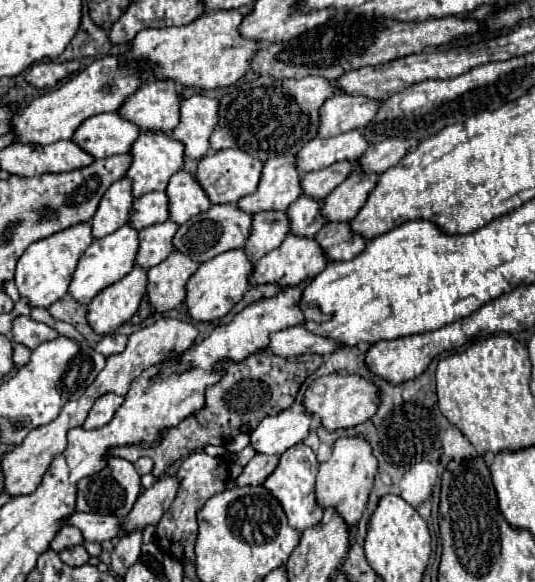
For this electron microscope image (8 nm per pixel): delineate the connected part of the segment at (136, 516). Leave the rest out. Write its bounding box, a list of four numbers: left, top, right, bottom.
[121,475,179,531]

